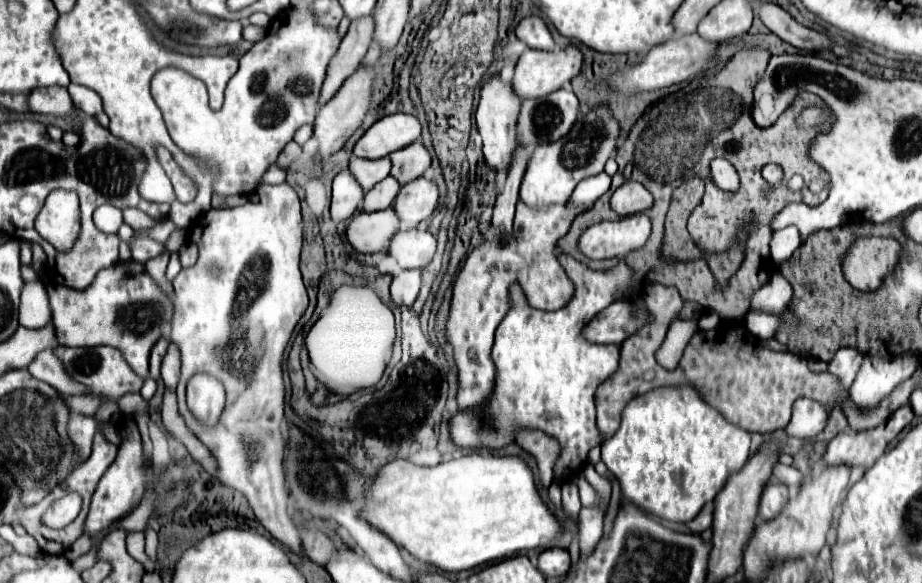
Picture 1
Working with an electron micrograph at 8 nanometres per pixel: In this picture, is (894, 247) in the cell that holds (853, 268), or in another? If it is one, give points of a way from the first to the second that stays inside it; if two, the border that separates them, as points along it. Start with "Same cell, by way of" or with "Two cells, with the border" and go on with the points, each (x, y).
Same cell, by way of (875, 265)

